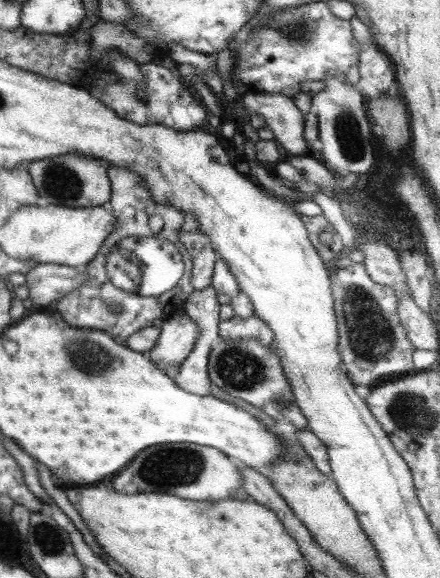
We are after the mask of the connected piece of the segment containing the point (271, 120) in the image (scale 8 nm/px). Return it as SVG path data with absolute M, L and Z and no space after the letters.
M249 91L241 96L242 105L248 116L255 113L264 117L264 124L267 125L274 134L274 140L282 149L283 155L304 156L306 152L306 142L303 138L304 117L301 111L292 103L291 97L282 94L267 94Z

